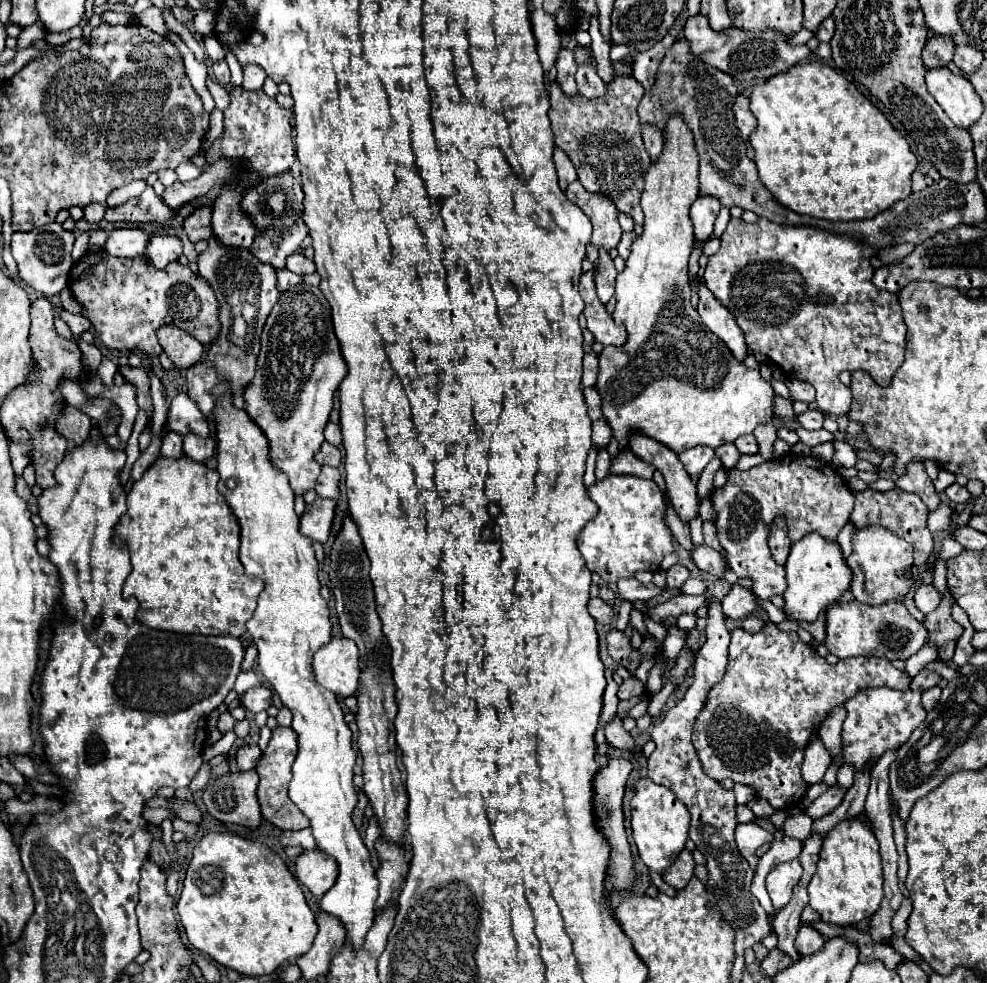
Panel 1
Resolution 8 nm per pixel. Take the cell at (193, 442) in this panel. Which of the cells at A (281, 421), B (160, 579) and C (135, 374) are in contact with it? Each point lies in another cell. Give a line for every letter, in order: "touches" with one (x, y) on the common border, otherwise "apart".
A: apart
B: touches (194, 459)
C: apart

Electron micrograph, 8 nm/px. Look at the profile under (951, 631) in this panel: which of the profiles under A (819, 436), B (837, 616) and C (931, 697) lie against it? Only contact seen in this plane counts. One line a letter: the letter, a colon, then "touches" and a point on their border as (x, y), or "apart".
A: apart
B: touches (926, 632)
C: apart

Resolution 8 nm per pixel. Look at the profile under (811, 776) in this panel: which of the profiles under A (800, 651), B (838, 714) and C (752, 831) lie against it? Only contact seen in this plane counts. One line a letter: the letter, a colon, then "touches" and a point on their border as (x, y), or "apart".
A: touches (803, 758)
B: touches (825, 746)
C: apart

